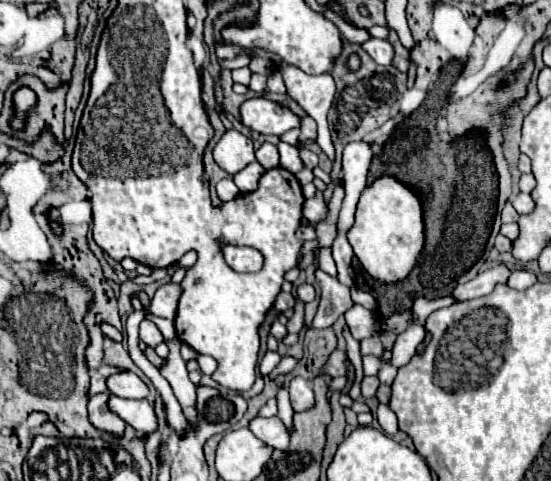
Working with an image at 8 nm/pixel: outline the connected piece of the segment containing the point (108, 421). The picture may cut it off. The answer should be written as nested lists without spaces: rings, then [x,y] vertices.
[[[103,391],[89,399],[89,419],[95,427],[99,427],[111,435],[121,435],[125,429],[125,421],[109,409],[109,397],[111,397],[111,393]]]

